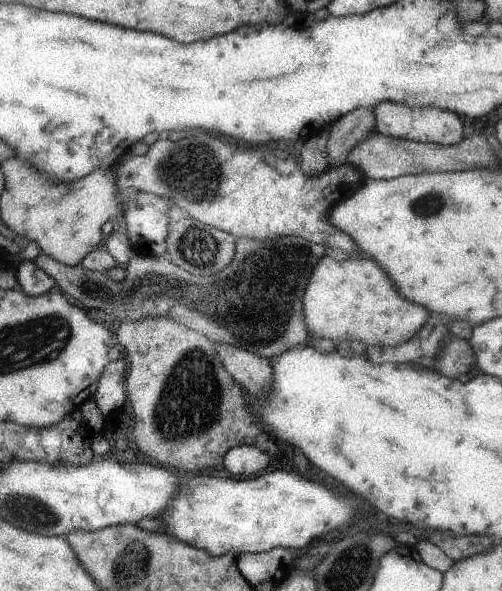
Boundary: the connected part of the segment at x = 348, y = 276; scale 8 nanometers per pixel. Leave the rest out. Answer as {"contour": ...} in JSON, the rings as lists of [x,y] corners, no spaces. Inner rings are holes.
{"contour":[[[327,255],[320,257],[319,261],[317,261],[317,267],[314,267],[315,275],[311,275],[311,287],[307,287],[307,307],[303,307],[303,321],[311,323],[311,327],[307,327],[308,333],[311,333],[310,337],[325,338],[337,342],[357,339],[361,343],[367,343],[366,346],[369,343],[371,345],[375,343],[375,345],[380,346],[396,346],[409,341],[421,329],[423,323],[429,317],[429,311],[425,307],[421,307],[421,305],[413,305],[407,299],[401,299],[391,289],[389,279],[381,273],[381,269],[377,265],[371,259],[345,258],[335,260]],[[367,287],[371,287],[371,289],[387,289],[387,293],[383,293],[379,297],[363,293],[363,289],[367,289]]]}

